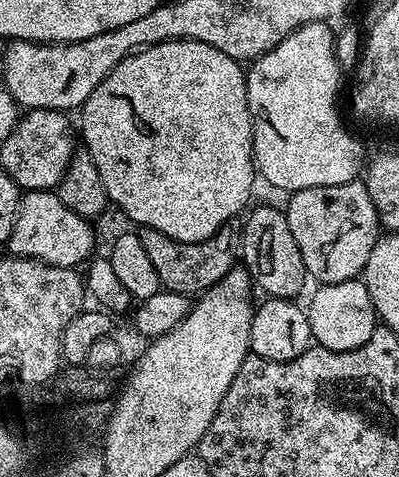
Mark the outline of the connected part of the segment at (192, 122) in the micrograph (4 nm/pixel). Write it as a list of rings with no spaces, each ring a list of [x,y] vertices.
[[[171,40],[170,42],[160,42],[154,46],[147,46],[144,50],[138,50],[137,53],[127,56],[111,73],[108,74],[108,76],[105,77],[103,84],[99,84],[99,88],[95,88],[95,92],[91,92],[91,96],[87,96],[87,100],[79,108],[79,115],[81,114],[81,130],[79,126],[80,141],[83,143],[84,149],[89,151],[91,160],[95,160],[95,168],[99,168],[99,180],[103,180],[106,199],[108,199],[112,205],[114,202],[114,204],[134,222],[134,227],[140,228],[146,226],[147,228],[155,228],[155,232],[163,232],[163,236],[171,236],[171,240],[198,242],[199,240],[207,240],[215,232],[219,232],[221,226],[230,225],[230,223],[234,221],[233,217],[235,217],[241,209],[244,211],[246,207],[250,205],[249,197],[253,194],[255,163],[253,160],[253,121],[249,115],[249,105],[247,104],[247,84],[245,83],[245,75],[246,71],[243,69],[242,63],[238,62],[236,58],[227,56],[227,52],[219,52],[219,48],[211,48],[211,44],[203,44],[202,42],[196,42],[195,40]]]

